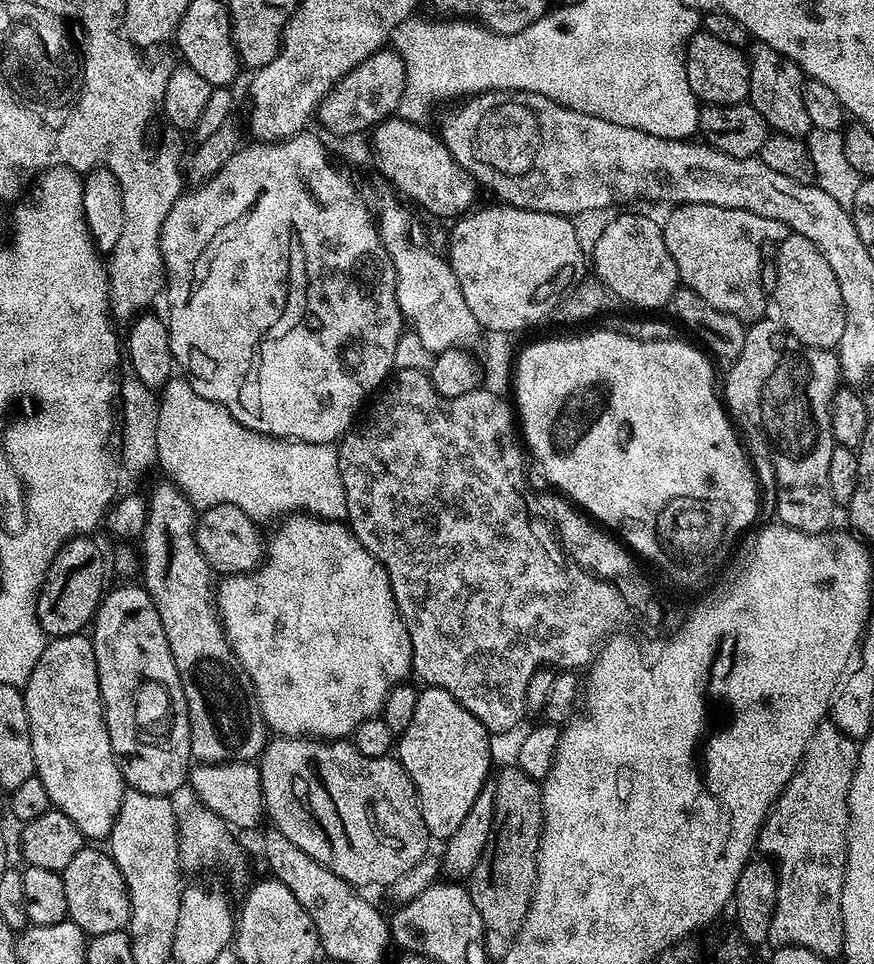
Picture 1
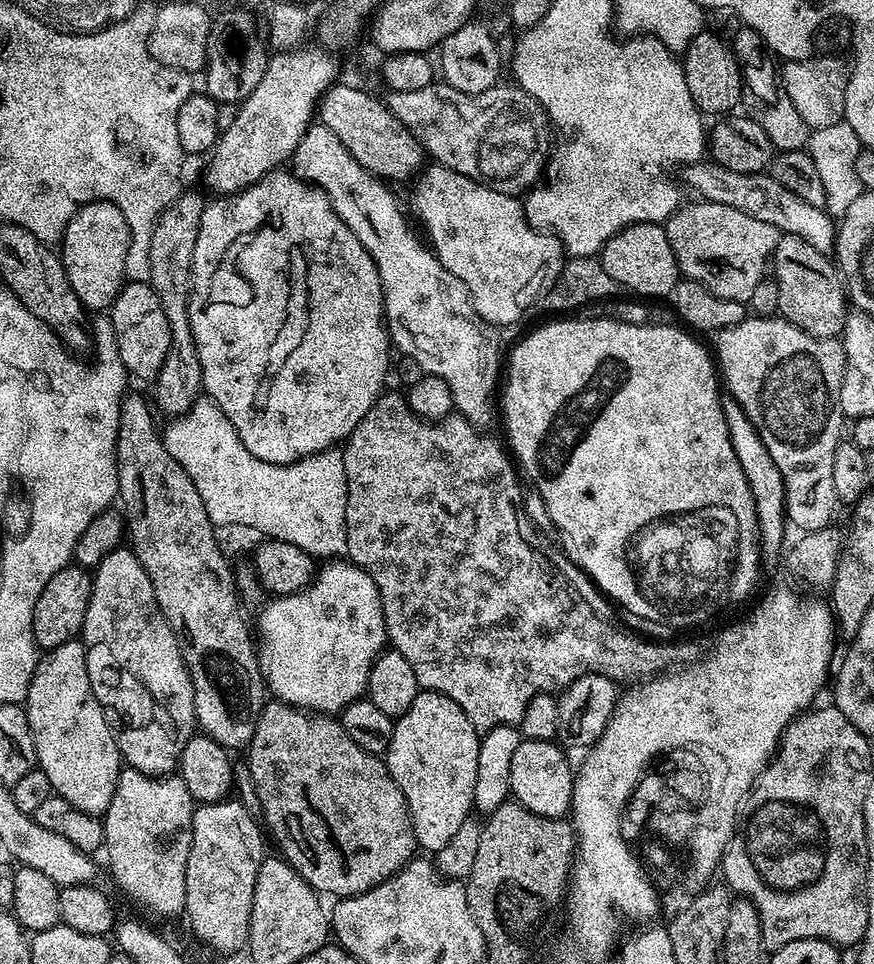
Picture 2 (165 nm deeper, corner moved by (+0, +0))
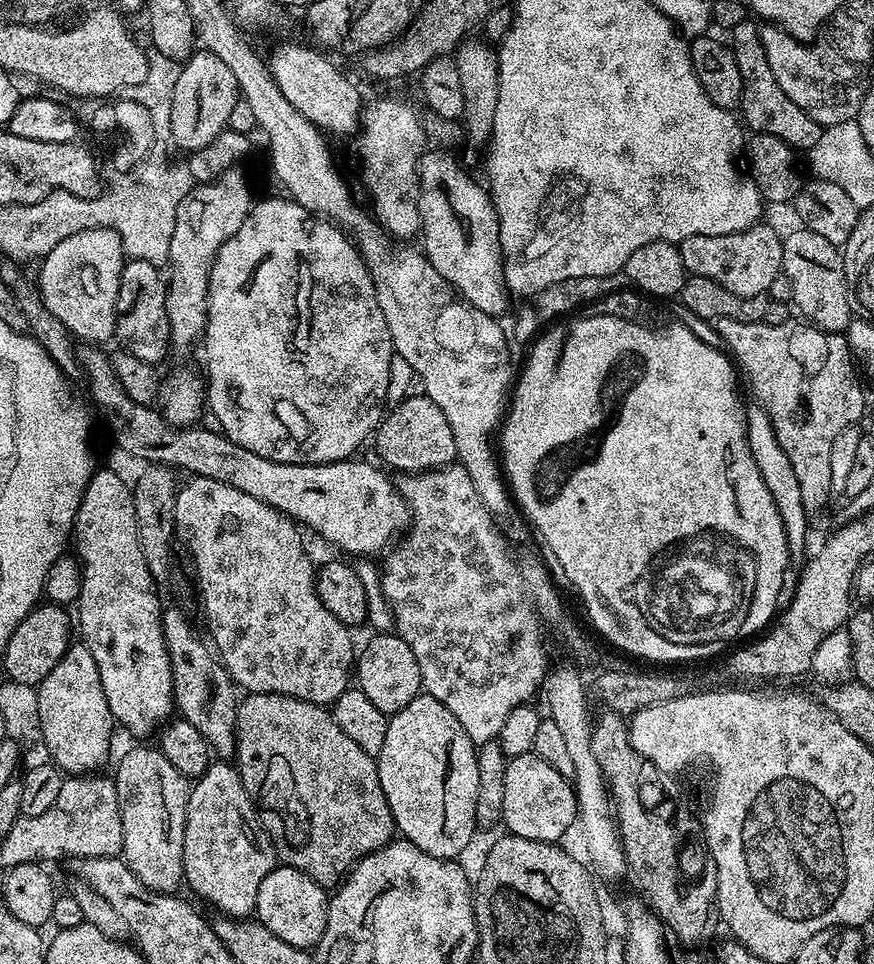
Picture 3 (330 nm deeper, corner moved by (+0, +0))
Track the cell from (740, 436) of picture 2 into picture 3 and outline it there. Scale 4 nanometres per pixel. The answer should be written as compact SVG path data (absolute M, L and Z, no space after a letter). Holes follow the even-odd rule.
M752 402L744 408L744 433L750 446L750 454L758 465L758 474L762 474L762 482L766 482L766 490L770 490L770 498L774 498L774 506L778 506L778 518L782 518L782 530L786 530L788 543L788 563L799 570L806 563L804 552L806 532L810 529L810 517L802 506L802 489L798 487L798 478L794 475L794 466L790 458L786 458L786 450L778 446L778 434L774 434L774 426L759 403Z

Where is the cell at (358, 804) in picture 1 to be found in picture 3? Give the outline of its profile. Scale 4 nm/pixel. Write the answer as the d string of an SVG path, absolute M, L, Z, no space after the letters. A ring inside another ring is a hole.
M247 693L236 705L234 764L252 802L255 819L275 846L277 857L287 867L300 868L314 882L339 885L357 862L394 839L397 827L386 794L382 794L376 757L342 734L327 707L278 694Z

